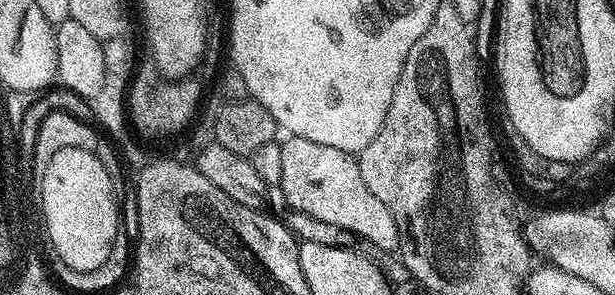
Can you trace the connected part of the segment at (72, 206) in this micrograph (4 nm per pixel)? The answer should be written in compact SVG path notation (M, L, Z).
M63 150L60 154L55 154L55 158L51 160L49 165L45 166L46 174L43 176L42 202L43 210L45 211L46 230L49 232L50 241L53 244L53 252L56 259L60 263L71 266L71 270L76 272L94 272L97 268L102 268L109 261L113 254L115 241L117 236L117 200L113 197L114 177L109 175L109 171L103 166L103 162L99 156L91 154L87 150Z

